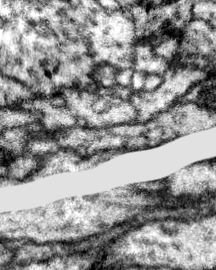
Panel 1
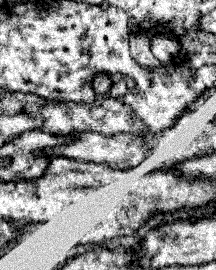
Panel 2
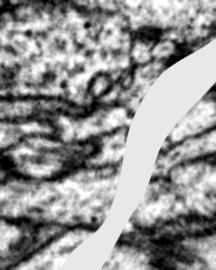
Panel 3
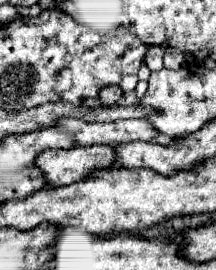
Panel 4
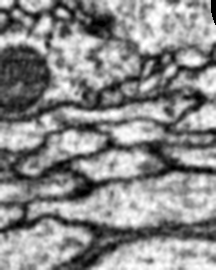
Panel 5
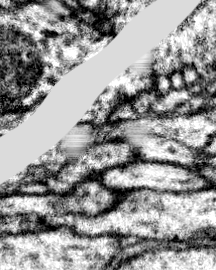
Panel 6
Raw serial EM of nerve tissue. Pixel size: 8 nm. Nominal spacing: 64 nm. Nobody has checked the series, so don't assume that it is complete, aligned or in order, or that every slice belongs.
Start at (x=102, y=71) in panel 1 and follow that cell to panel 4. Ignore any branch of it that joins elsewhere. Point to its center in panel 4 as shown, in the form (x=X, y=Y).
(x=110, y=96)

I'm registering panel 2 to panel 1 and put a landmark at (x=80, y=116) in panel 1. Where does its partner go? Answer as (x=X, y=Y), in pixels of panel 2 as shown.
(x=74, y=119)

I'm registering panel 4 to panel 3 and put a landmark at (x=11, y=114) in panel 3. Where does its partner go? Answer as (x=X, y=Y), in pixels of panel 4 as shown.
(x=20, y=121)

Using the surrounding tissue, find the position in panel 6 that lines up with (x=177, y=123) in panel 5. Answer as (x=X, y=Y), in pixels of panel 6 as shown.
(x=198, y=146)

